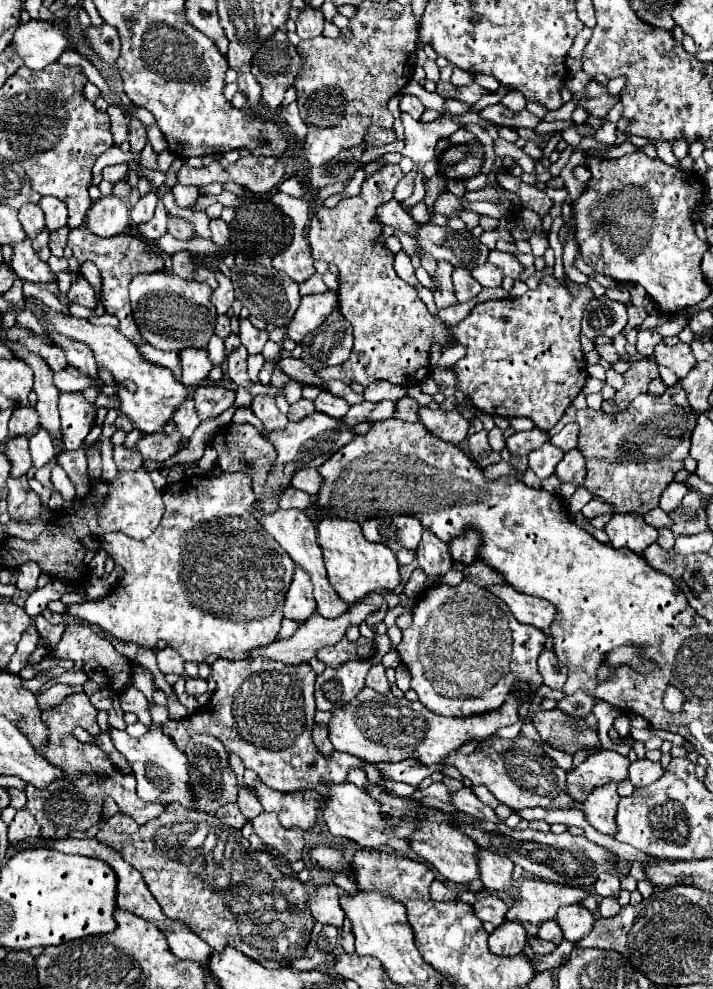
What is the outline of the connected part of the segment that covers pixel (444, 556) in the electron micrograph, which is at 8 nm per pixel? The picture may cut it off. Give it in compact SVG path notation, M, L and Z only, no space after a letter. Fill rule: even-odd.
M428 530L422 534L414 560L426 572L428 578L442 578L454 566L454 560L450 558L450 552L448 552L448 544L432 536L432 532Z

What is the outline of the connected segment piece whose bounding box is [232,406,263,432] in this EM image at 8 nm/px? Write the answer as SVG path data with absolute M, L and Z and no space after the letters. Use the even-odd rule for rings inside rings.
M241 406L236 408L236 411L232 418L232 422L236 424L249 423L256 427L260 432L262 432L263 425L252 412L250 406Z

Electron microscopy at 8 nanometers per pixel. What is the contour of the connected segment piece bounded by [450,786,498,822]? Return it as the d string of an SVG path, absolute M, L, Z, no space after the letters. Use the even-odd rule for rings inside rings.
M464 786L464 788L460 788L460 790L450 792L450 804L452 804L456 810L460 810L460 812L464 812L464 814L472 814L472 816L478 818L478 820L498 822L494 810L492 810L490 806L482 804L482 802L476 798L476 794L472 792L472 788L466 788L466 786Z

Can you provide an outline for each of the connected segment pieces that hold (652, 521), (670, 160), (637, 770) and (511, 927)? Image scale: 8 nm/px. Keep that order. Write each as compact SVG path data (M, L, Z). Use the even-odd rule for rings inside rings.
M656 508L656 510L652 510L652 512L646 512L642 518L644 518L646 524L650 524L650 526L654 526L654 528L660 528L660 526L670 528L670 526L672 526L670 516L668 516L664 510L660 510L660 508Z
M658 140L658 142L656 142L656 150L658 150L658 158L662 158L666 164L678 166L678 158L674 156L674 152L672 152L672 144L670 144L670 142L666 142L666 140Z
M636 760L630 764L630 782L634 784L634 788L642 788L656 782L662 772L664 770L660 768L660 764L654 764L650 760Z
M502 922L490 934L488 946L490 946L490 952L498 956L520 954L526 946L526 932L520 922Z

